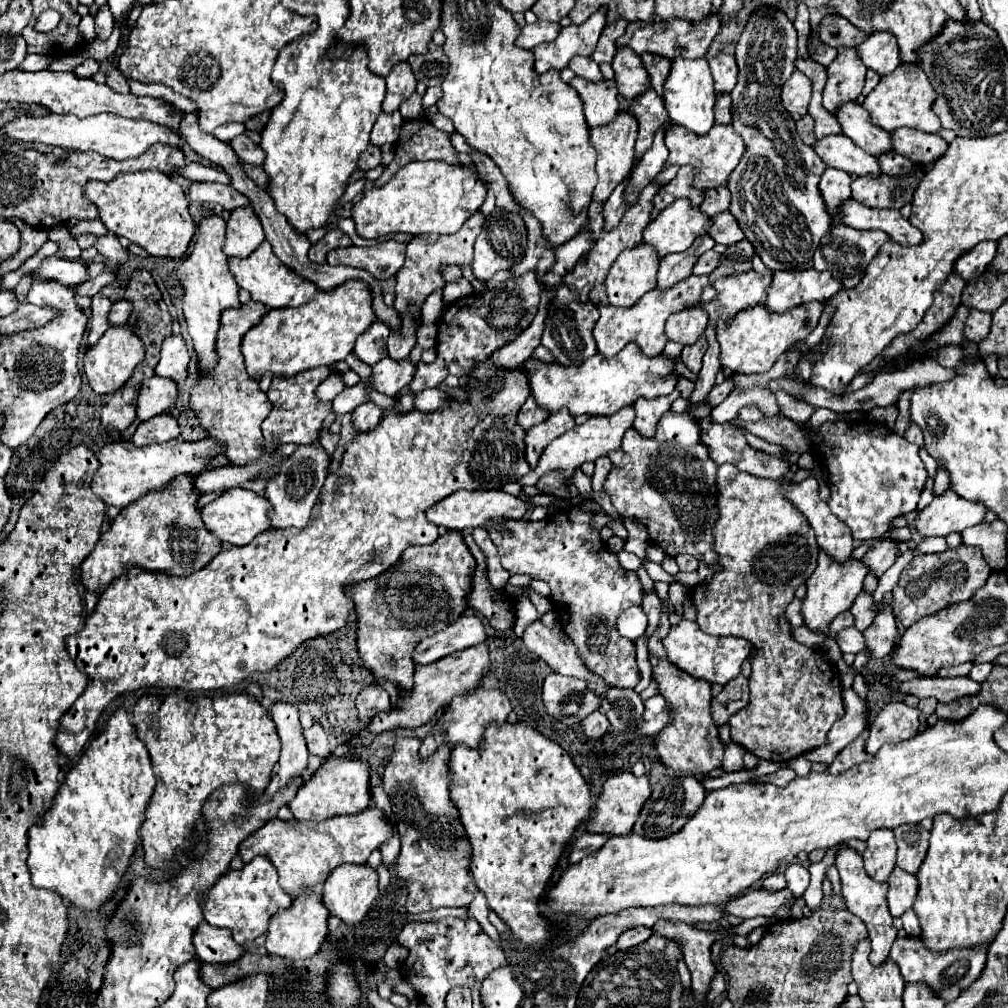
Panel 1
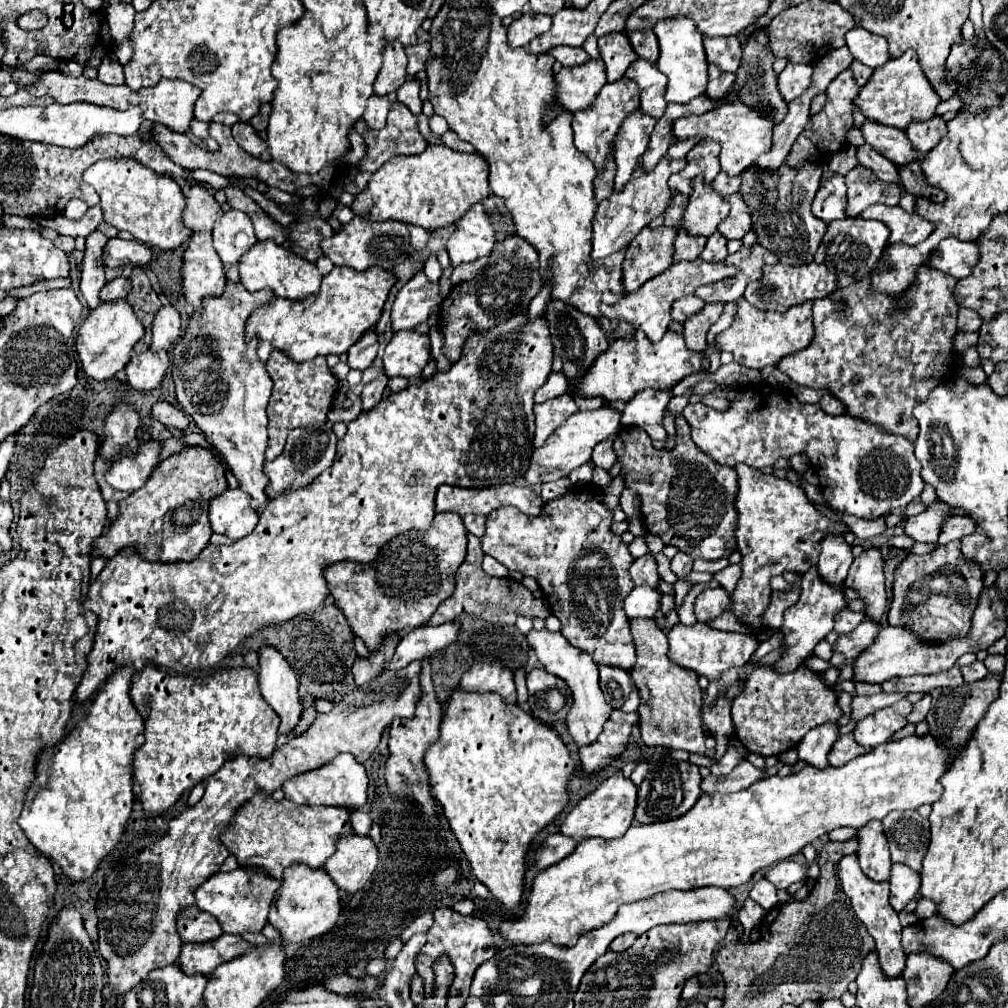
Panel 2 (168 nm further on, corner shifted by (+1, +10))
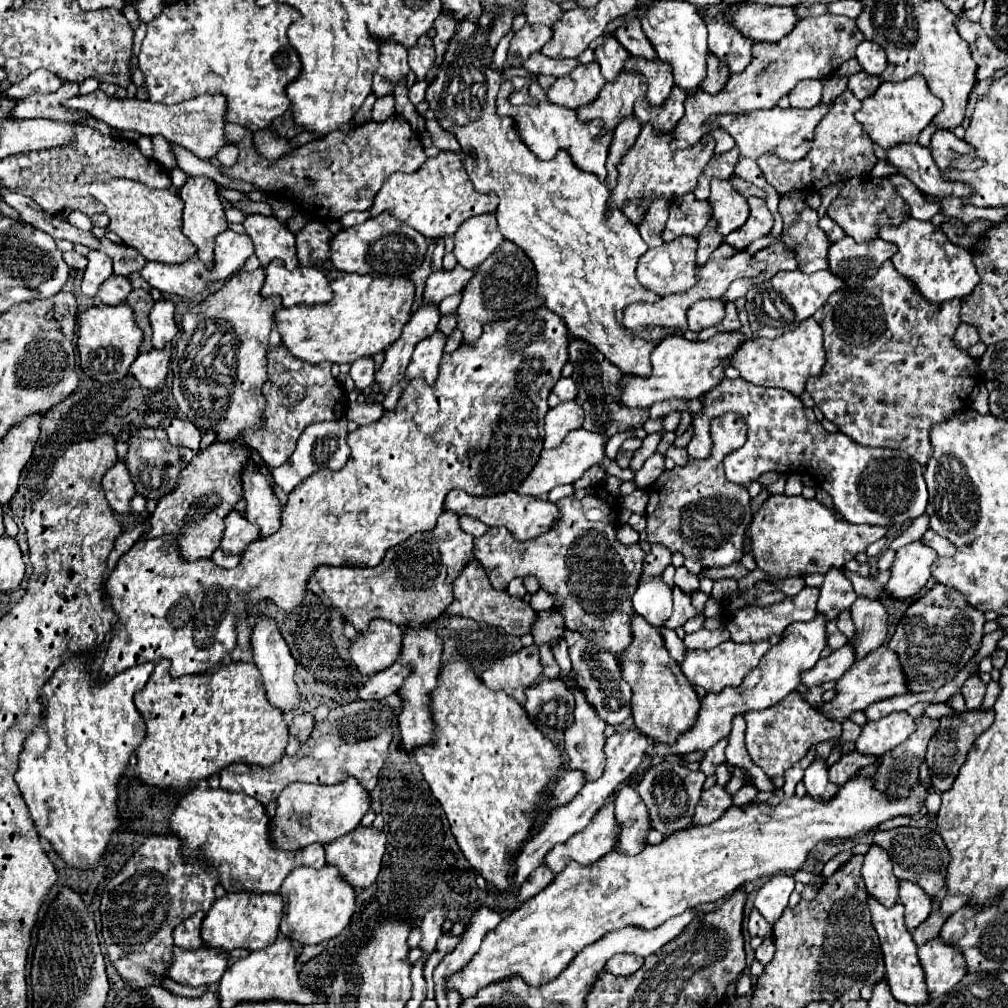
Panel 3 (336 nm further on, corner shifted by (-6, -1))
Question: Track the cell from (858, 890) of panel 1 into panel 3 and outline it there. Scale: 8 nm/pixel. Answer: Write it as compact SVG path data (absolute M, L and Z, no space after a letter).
M867 895L867 905L869 905L871 917L873 917L873 927L879 935L879 941L881 941L881 949L883 949L883 957L885 957L885 979L891 987L893 997L897 1001L907 1003L907 1005L927 1003L927 999L929 999L927 985L925 985L923 969L921 969L919 959L917 959L917 945L903 923L903 905L895 903L895 907L883 907L871 895Z

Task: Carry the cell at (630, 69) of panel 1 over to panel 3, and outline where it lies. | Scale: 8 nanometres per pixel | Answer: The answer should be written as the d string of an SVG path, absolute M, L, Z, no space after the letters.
M609 37L603 45L599 45L595 49L595 57L601 65L601 73L607 81L615 81L623 69L625 69L625 61L631 57L629 51L615 39L615 37Z

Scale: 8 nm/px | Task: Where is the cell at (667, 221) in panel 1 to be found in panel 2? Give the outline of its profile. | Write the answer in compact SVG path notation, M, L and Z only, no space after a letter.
M698 176L692 182L692 196L686 206L682 226L692 236L710 236L716 232L716 226L728 216L730 204L720 194L714 194L712 186Z

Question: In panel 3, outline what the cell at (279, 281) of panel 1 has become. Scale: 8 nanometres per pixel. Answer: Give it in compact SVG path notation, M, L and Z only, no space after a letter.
M279 259L265 267L263 297L281 295L283 307L293 305L317 305L327 303L333 297L327 277L317 267L297 267L289 271Z

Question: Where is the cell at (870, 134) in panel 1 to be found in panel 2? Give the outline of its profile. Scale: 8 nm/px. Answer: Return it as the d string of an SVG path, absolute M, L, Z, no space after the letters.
M866 120L862 126L862 134L876 152L886 156L896 166L902 166L902 162L910 162L910 158L922 160L922 154L918 154L918 150L910 146L910 140L902 130L894 130L892 126L882 126Z

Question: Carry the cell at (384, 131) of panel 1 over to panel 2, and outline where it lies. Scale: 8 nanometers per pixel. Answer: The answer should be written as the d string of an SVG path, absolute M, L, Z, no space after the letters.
M370 96L370 102L364 110L364 120L370 128L384 128L386 126L386 116L390 112L390 106L392 106L392 100L388 96Z

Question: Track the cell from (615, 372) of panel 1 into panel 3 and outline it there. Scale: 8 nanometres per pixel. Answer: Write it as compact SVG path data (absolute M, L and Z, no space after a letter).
M717 333L709 341L687 341L685 337L669 335L665 337L651 353L653 373L649 377L633 377L623 375L619 383L621 403L627 407L649 409L653 403L669 401L669 399L695 399L705 395L713 385L717 385L725 375L725 365L729 365L729 355L737 349L739 343L745 341L741 333Z

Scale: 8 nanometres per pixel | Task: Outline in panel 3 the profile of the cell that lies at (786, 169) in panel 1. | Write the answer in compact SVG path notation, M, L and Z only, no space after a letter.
M791 191L787 193L785 197L779 199L779 215L783 217L783 235L781 235L781 241L785 247L789 247L791 251L795 251L795 257L797 257L797 269L801 273L815 273L815 271L821 271L821 269L827 269L827 249L831 245L829 237L825 235L825 231L819 229L817 221L817 211L811 209L805 201L807 193L803 191Z

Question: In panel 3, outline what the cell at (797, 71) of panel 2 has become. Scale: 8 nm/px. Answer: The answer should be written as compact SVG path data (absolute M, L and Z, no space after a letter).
M801 81L789 93L791 107L811 109L821 101L821 81Z

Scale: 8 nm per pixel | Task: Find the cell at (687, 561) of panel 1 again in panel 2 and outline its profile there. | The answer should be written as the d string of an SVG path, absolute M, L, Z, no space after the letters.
M678 552L672 558L672 572L676 574L676 578L686 578L692 572L692 558L686 552Z

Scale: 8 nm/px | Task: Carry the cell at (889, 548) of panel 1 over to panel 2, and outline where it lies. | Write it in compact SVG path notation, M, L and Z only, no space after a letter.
M868 548L858 558L854 558L846 578L846 588L858 592L858 598L866 606L866 618L874 618L874 622L882 620L882 614L886 612L886 590L882 572L882 552L878 548Z

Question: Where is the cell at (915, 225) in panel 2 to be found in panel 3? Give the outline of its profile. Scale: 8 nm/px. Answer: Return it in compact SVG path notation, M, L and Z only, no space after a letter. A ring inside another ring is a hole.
M909 217L901 225L883 225L879 229L879 237L885 241L893 241L897 245L897 253L893 255L893 265L895 269L911 279L921 295L929 301L945 301L945 299L963 299L969 295L975 285L979 283L979 275L973 265L973 257L969 251L949 243L949 239L941 233L941 227L933 227L931 221L917 221ZM899 239L899 241L897 241Z

